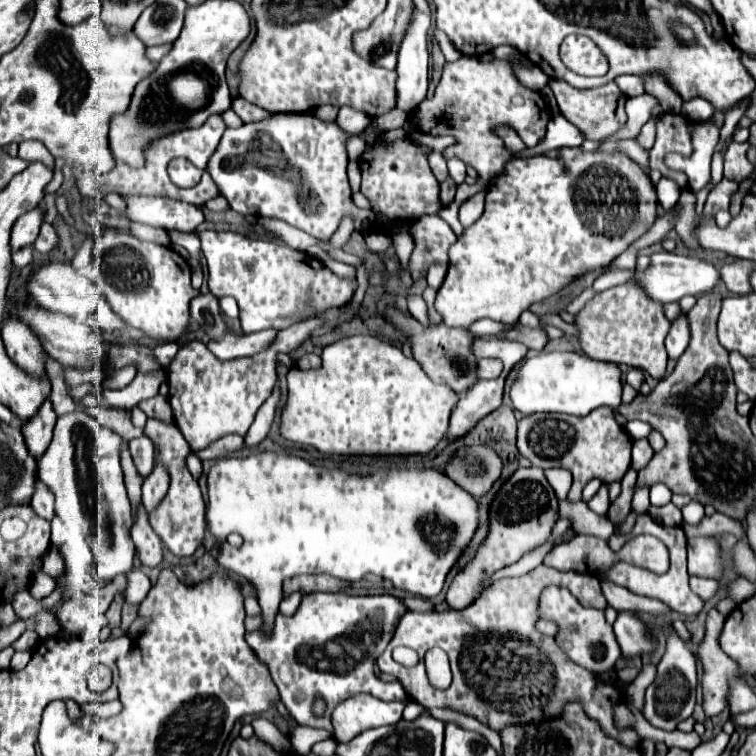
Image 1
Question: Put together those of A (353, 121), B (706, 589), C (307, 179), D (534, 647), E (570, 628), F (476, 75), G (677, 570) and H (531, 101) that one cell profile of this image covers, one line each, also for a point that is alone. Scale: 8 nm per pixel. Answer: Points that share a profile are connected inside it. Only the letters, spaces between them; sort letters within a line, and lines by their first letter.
A
B
C
D
E
F H
G

